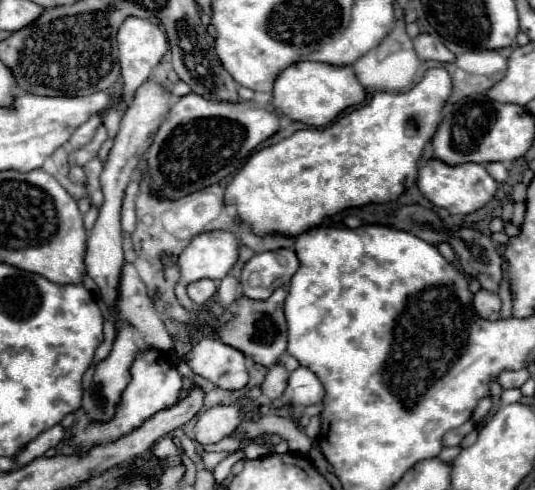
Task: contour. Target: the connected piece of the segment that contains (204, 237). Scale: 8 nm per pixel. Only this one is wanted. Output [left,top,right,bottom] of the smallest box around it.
[178,231,242,283]

